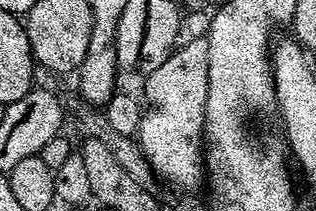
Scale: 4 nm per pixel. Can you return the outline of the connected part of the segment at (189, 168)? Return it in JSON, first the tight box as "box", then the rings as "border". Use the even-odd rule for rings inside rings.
{"box":[137,37,208,194],"border":[[[205,37],[196,38],[195,40],[187,40],[179,43],[178,47],[174,49],[172,55],[162,63],[157,70],[152,70],[152,74],[145,77],[144,84],[146,84],[146,100],[148,107],[143,111],[142,121],[138,127],[137,141],[141,145],[143,154],[145,154],[148,162],[151,164],[155,173],[163,181],[167,180],[174,188],[179,188],[180,191],[186,192],[182,194],[194,194],[198,191],[197,188],[204,184],[204,137],[206,135],[206,103],[208,102],[208,42]]]}

